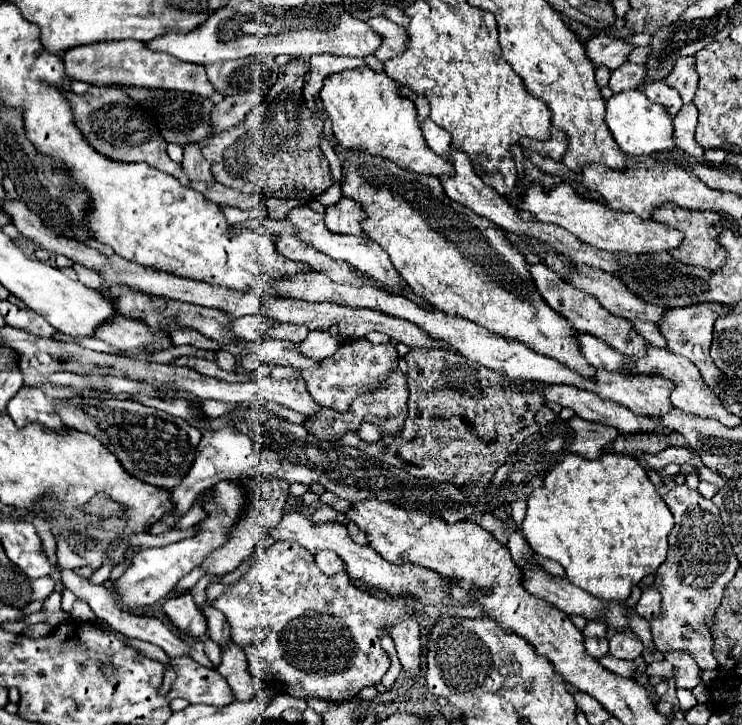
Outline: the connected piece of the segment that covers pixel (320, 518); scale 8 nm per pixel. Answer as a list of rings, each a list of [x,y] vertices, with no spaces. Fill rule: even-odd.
[[[318,504],[320,508],[316,508],[316,512],[312,514],[312,522],[322,524],[322,522],[342,522],[342,514],[336,512],[330,504]]]

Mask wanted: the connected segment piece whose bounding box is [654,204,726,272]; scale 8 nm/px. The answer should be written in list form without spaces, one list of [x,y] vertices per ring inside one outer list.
[[[664,204],[660,206],[658,210],[654,210],[654,220],[658,222],[664,222],[672,228],[678,228],[682,230],[686,236],[682,240],[682,244],[672,252],[672,256],[676,260],[680,260],[682,264],[694,264],[694,266],[702,266],[702,268],[708,268],[710,272],[718,270],[724,260],[726,260],[726,252],[724,248],[718,244],[718,234],[722,232],[722,214],[706,214],[706,212],[694,212],[694,210],[684,210],[684,208],[678,208],[676,204]]]

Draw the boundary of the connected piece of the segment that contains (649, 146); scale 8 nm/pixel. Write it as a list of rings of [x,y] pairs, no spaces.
[[[626,90],[614,94],[606,102],[606,124],[614,134],[614,140],[628,156],[648,156],[674,148],[674,126],[668,110],[650,102],[642,90]]]

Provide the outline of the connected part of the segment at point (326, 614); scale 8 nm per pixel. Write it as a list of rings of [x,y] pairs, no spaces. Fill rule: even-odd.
[[[274,542],[262,550],[248,572],[238,582],[228,584],[226,592],[214,600],[214,608],[226,616],[234,644],[248,656],[250,672],[258,678],[262,688],[304,700],[320,698],[328,702],[352,700],[362,688],[380,684],[390,668],[390,656],[380,644],[380,634],[390,634],[392,624],[410,614],[406,604],[398,598],[380,600],[368,590],[354,586],[346,572],[324,576],[316,568],[314,556],[304,546],[292,542]]]

